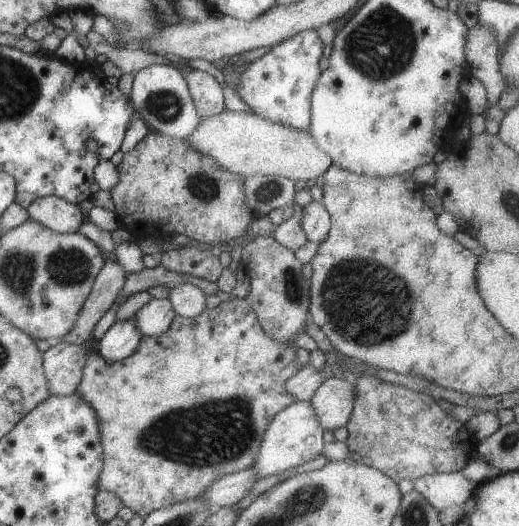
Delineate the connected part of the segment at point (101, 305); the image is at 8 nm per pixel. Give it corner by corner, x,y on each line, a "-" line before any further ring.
105,259
105,263
95,276
89,295
82,303
76,322
60,341
81,345
89,340
93,325
116,299
126,275
126,271
117,261

